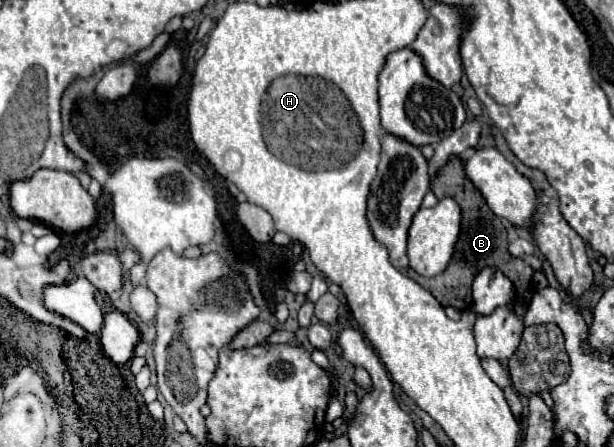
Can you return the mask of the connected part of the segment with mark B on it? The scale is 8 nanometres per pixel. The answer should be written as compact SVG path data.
M451 156L451 160L439 170L439 176L435 176L433 180L433 192L437 198L453 198L455 202L459 202L461 210L463 210L463 224L461 224L461 236L455 248L455 254L451 258L451 264L447 266L447 270L443 274L437 274L433 278L419 278L417 272L407 270L407 274L417 282L423 284L423 288L427 288L443 306L453 306L457 310L467 310L471 304L471 282L477 276L477 272L483 266L495 266L497 270L501 270L513 284L515 284L515 300L517 300L517 314L523 316L525 312L525 304L531 300L531 296L535 294L535 286L531 280L533 268L527 266L523 260L511 256L507 252L507 228L501 224L501 220L491 212L491 208L487 206L487 202L483 200L481 192L475 188L475 184L471 184L471 180L465 174L465 160L459 156Z

